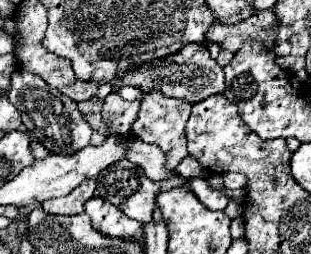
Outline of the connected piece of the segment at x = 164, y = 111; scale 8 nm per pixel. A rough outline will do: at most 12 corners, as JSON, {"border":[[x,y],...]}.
{"border":[[150,91],[132,133],[166,153],[168,169],[188,155],[192,105]]}

